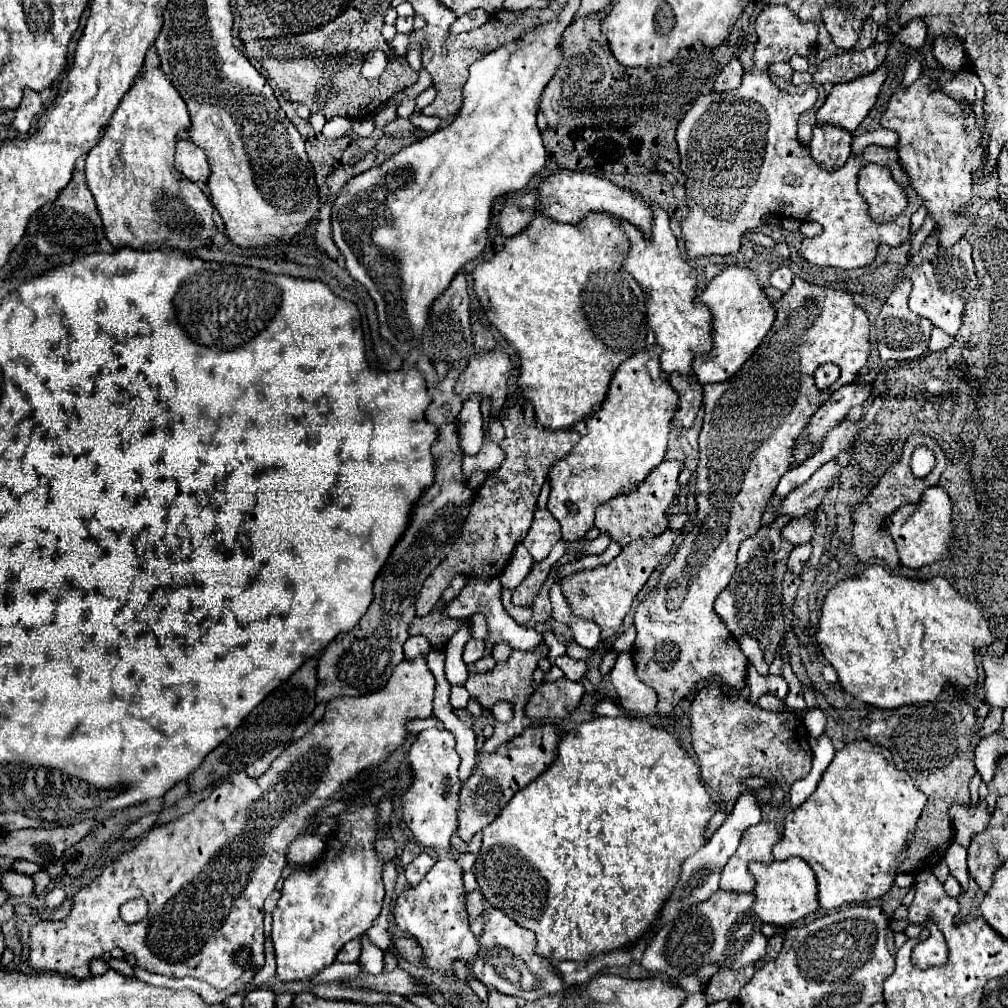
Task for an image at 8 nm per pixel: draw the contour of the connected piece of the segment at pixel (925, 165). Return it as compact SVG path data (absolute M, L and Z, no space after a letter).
M922 76L906 90L898 86L880 120L880 126L900 134L898 154L904 164L904 172L908 174L912 188L916 188L922 198L922 204L938 220L940 248L948 248L972 226L966 216L960 216L954 210L960 210L972 198L972 172L980 168L984 154L978 142L982 138L982 126L976 122L972 112L964 110L966 104L956 102L944 92L930 90L930 82L932 78Z

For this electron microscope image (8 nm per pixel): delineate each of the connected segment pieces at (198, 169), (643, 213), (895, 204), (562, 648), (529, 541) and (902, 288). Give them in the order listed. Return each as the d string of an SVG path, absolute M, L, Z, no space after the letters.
M180 138L176 144L176 168L198 186L206 184L210 176L210 164L204 150L196 148L188 138Z
M560 170L538 186L538 196L540 196L538 204L540 204L540 210L544 212L544 216L554 218L556 222L578 224L592 212L604 212L604 214L612 214L624 222L630 222L644 234L646 240L652 234L652 208L648 206L648 202L644 202L632 190L620 188L600 176L594 176L588 172Z
M868 164L860 170L858 190L868 202L870 216L876 222L886 222L898 216L908 202L902 192L902 186L892 180L890 170L876 164Z
M550 631L544 632L542 637L549 648L548 659L550 659L551 664L558 656L566 654L566 646L560 643L553 633Z
M536 508L534 522L526 538L522 540L522 544L532 554L534 562L542 562L544 558L548 558L552 546L558 540L560 540L560 524L556 522L556 518L546 508Z
M910 278L902 280L894 292L888 296L886 304L882 306L880 310L880 320L886 320L886 322L892 322L892 320L902 320L902 322L910 322L914 318L914 314L910 312L908 308L908 296L910 296L910 290L912 290L912 282Z

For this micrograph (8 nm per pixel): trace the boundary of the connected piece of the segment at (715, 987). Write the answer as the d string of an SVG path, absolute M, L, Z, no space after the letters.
M746 966L744 970L718 970L706 984L706 998L712 1002L718 1000L738 1000L740 988L750 980L754 966Z

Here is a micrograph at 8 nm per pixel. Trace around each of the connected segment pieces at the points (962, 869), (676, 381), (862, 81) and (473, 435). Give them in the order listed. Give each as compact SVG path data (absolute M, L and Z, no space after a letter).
M952 842L950 848L948 848L946 854L944 854L944 860L946 860L948 868L950 868L950 874L956 876L956 880L958 880L960 886L962 886L962 890L966 892L968 880L970 880L970 876L968 876L968 866L966 866L966 848L962 848L960 844Z
M670 374L670 386L680 396L680 408L676 410L674 418L684 426L690 428L700 406L702 406L702 384L694 376Z
M882 64L872 74L836 84L832 94L826 98L824 106L818 110L816 122L834 124L848 132L854 132L874 106L880 88L888 76L888 70L890 66Z
M470 396L470 400L464 400L460 411L460 446L466 456L476 456L482 438L484 438L484 418L480 412L480 400L476 396Z

